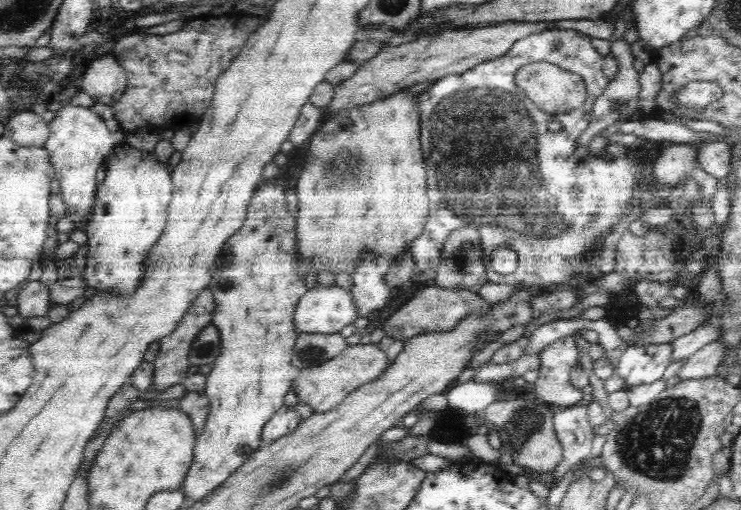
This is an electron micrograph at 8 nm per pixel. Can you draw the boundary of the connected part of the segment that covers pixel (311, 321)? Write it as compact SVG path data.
M316 284L312 290L308 290L301 296L295 312L294 328L298 335L306 333L339 333L344 326L354 323L359 318L358 304L348 290L338 286L320 286Z

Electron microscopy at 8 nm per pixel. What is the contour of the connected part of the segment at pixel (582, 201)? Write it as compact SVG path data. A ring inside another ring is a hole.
M557 28L546 30L514 42L504 56L481 61L467 72L436 80L420 94L420 142L427 169L429 212L422 232L408 248L418 268L438 268L442 242L460 224L470 224L480 232L487 263L492 252L498 248L508 248L518 255L518 266L512 274L488 272L488 281L506 283L512 287L554 285L554 289L558 289L566 284L581 282L584 278L590 280L594 274L598 276L596 262L592 263L588 254L600 256L605 237L626 220L631 210L636 180L630 160L605 161L599 155L590 155L588 144L577 144L578 137L592 119L596 98L604 94L604 89L611 82L604 70L605 57L592 45L592 38L580 32ZM534 62L550 62L576 72L585 83L587 98L583 106L556 116L556 120L561 122L560 134L550 133L547 122L553 117L538 111L514 81L522 65Z

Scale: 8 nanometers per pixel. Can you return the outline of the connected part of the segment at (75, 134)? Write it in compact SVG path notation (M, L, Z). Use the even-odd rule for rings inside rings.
M62 106L56 120L49 122L49 136L44 146L50 152L50 162L56 170L55 179L60 183L61 198L66 204L68 215L74 220L86 222L90 216L97 191L98 169L103 156L109 153L118 138L124 138L120 130L111 131L100 116L86 106Z

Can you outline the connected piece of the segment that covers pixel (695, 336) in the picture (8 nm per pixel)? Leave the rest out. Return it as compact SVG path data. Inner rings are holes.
M717 323L708 324L704 327L698 328L690 334L679 336L671 343L671 358L674 361L682 360L687 356L693 355L699 351L703 346L719 340L721 335L721 328Z

